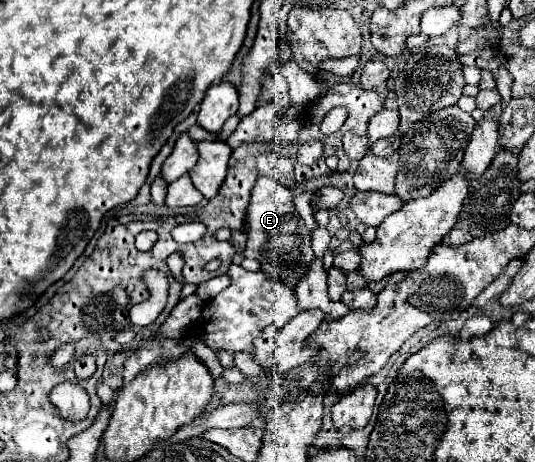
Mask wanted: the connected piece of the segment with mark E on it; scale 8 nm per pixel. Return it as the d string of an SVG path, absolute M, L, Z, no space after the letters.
M265 175L255 181L247 207L249 239L243 257L257 259L263 265L263 271L269 273L269 277L277 277L283 283L289 283L289 287L295 287L297 281L305 275L305 269L309 261L315 259L315 255L311 249L311 231L307 229L305 221L301 221L301 215L293 207L291 199L293 193L283 183Z

